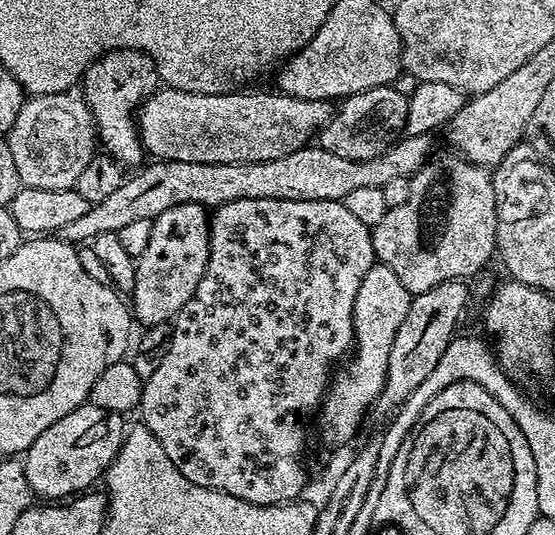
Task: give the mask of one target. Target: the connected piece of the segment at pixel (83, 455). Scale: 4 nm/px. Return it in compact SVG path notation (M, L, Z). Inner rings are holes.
M89 401L82 407L65 413L61 421L49 425L22 456L25 477L36 496L44 495L47 501L63 501L74 497L104 478L108 467L117 457L125 438L124 416L117 411L106 411Z

